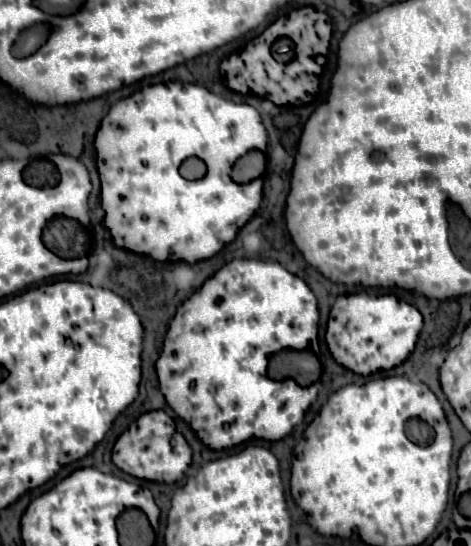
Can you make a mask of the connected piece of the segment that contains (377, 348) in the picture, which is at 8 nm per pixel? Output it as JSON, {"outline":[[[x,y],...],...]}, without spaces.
{"outline":[[[363,291],[337,297],[327,324],[327,346],[337,364],[353,370],[355,374],[371,374],[398,366],[411,354],[419,336],[423,318],[419,310],[391,294],[370,295]]]}

